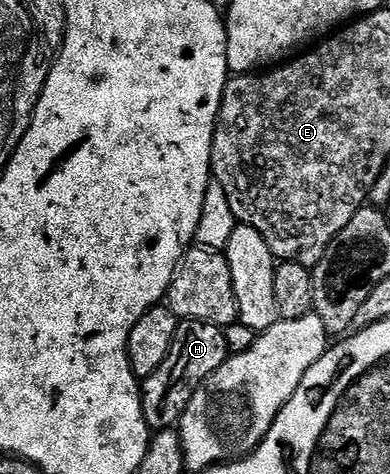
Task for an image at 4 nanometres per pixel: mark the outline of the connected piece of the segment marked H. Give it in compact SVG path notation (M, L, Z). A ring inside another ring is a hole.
M200 319L181 320L172 337L168 353L149 377L141 380L142 412L151 429L170 429L182 417L182 411L195 386L210 375L228 357L223 328L216 323L203 323Z

